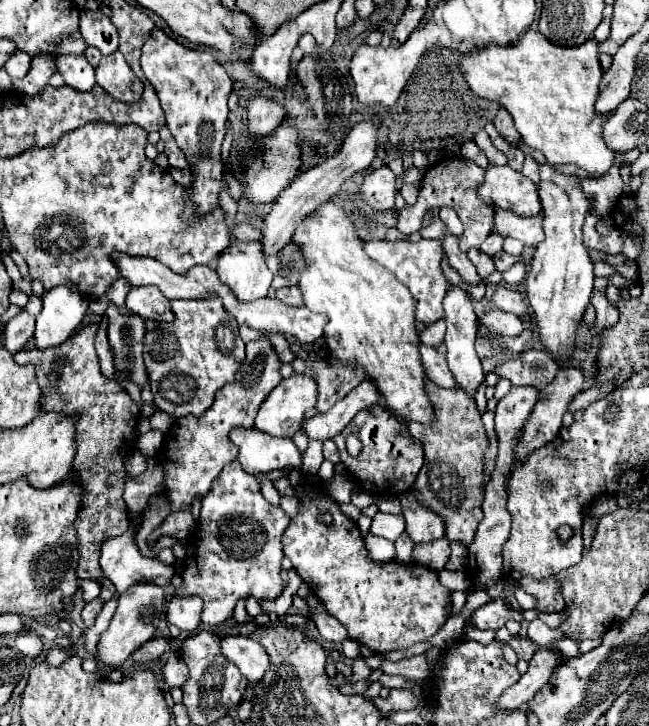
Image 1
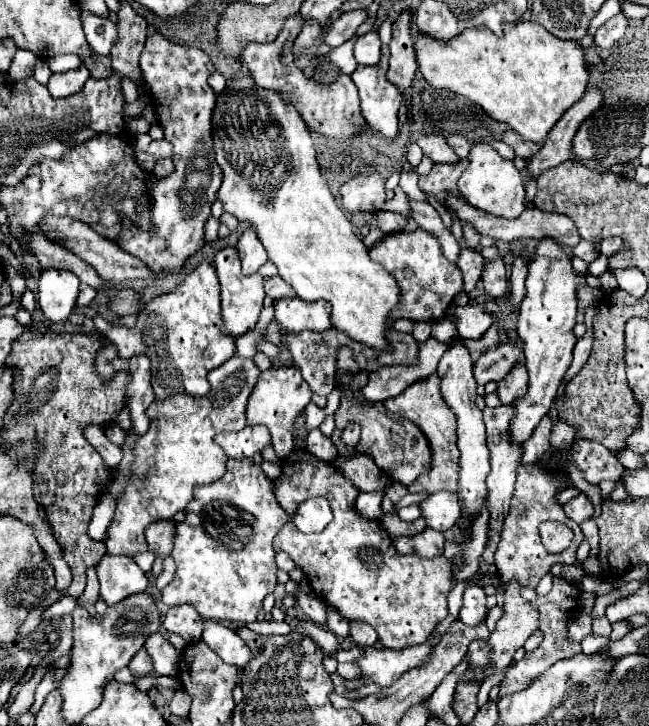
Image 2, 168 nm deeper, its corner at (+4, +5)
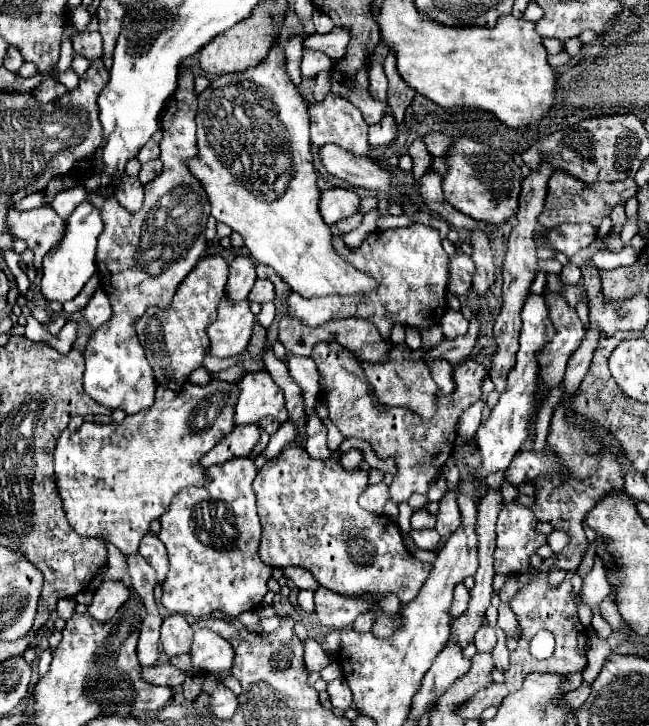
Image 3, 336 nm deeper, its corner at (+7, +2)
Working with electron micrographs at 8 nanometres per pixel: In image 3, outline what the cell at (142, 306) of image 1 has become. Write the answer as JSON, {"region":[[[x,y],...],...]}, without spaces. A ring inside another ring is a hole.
{"region":[[[99,287],[95,294],[93,294],[89,304],[81,310],[81,316],[83,320],[91,326],[91,328],[97,328],[107,322],[107,318],[111,316],[111,308],[109,308],[109,302],[107,298],[101,294],[103,288]]]}

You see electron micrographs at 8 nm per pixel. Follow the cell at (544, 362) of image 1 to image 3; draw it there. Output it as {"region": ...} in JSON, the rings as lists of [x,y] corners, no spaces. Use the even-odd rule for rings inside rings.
{"region":[[[337,342],[315,344],[311,358],[315,360],[319,370],[321,396],[327,402],[329,418],[333,420],[333,424],[347,438],[357,436],[371,442],[379,458],[389,458],[389,456],[397,458],[397,500],[393,500],[393,504],[399,506],[401,502],[407,502],[413,492],[427,494],[429,480],[439,474],[439,470],[445,466],[453,450],[455,436],[457,436],[455,426],[459,422],[459,416],[481,398],[481,380],[487,376],[487,370],[471,358],[455,366],[453,394],[439,396],[435,416],[429,420],[423,420],[407,408],[375,404],[379,400],[375,398],[371,386],[367,386],[363,368],[357,364],[351,350],[339,346]]]}

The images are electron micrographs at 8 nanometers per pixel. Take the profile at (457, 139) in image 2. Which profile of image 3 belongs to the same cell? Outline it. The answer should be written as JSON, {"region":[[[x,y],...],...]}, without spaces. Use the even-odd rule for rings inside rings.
{"region":[[[431,132],[431,134],[427,134],[423,140],[425,140],[425,146],[427,146],[427,152],[429,152],[433,158],[443,156],[445,150],[449,148],[449,144],[451,144],[451,138],[445,136],[443,132]]]}

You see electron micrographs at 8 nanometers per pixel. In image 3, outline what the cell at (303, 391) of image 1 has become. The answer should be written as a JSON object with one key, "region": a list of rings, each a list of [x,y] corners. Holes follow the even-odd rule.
{"region":[[[267,370],[249,372],[239,380],[239,400],[235,406],[235,424],[259,422],[263,416],[273,416],[285,422],[283,390],[273,382]]]}

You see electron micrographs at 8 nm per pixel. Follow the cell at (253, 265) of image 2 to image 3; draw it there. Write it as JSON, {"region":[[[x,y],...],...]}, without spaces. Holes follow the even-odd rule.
{"region":[[[237,256],[229,264],[229,278],[225,288],[225,298],[241,302],[247,300],[247,294],[251,292],[251,286],[255,282],[255,262],[249,256]]]}

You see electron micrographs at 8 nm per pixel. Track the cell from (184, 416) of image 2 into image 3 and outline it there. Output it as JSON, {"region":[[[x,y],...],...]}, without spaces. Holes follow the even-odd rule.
{"region":[[[213,380],[205,386],[187,384],[181,392],[157,386],[155,404],[127,416],[119,424],[85,422],[77,432],[63,430],[55,448],[55,478],[71,528],[83,538],[105,538],[125,556],[137,552],[141,538],[149,532],[149,524],[169,510],[171,498],[187,486],[203,486],[207,482],[205,470],[199,466],[199,458],[233,430],[237,398],[237,384],[223,380]]]}

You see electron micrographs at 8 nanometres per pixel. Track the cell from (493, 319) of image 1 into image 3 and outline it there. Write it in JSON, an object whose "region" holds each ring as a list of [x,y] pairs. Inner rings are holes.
{"region":[[[447,310],[441,318],[441,326],[443,326],[443,332],[445,332],[445,338],[447,340],[453,340],[461,334],[467,334],[467,326],[469,322],[463,318],[461,312],[455,312],[455,310]]]}

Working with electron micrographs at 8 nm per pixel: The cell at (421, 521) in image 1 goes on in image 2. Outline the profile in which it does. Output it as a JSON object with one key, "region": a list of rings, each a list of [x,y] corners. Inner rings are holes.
{"region":[[[452,493],[428,495],[424,501],[418,503],[418,507],[422,511],[422,517],[426,519],[426,525],[442,533],[450,529],[460,517],[458,499]]]}

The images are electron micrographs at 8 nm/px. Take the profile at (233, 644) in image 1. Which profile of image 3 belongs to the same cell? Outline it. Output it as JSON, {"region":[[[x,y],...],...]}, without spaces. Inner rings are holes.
{"region":[[[197,628],[191,644],[191,664],[199,674],[223,674],[231,670],[233,646],[207,628]]]}

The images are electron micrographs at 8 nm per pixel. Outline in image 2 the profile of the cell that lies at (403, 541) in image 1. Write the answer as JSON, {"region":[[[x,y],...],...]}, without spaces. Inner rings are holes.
{"region":[[[386,513],[386,515],[382,517],[382,525],[384,525],[384,529],[388,531],[388,535],[390,535],[392,539],[396,539],[396,537],[400,537],[400,535],[404,535],[404,537],[416,535],[416,533],[420,533],[420,531],[426,527],[424,519],[418,519],[418,523],[416,523],[416,521],[406,523],[406,521],[398,519],[398,515],[390,515],[390,513]]]}

